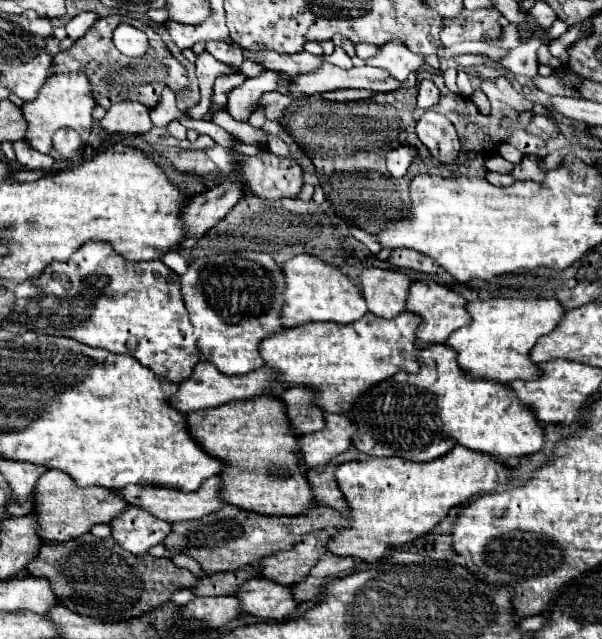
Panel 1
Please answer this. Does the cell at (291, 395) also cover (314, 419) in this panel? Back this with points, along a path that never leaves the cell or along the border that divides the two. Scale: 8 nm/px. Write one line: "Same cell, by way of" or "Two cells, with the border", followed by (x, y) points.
Same cell, by way of (305, 406)

